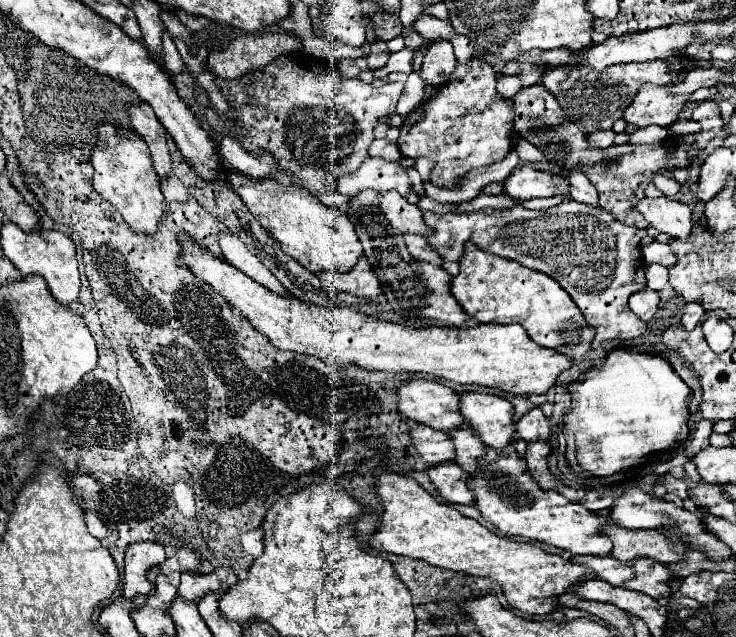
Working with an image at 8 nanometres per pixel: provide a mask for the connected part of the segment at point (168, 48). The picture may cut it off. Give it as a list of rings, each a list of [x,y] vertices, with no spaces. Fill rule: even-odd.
[[[166,30],[162,36],[162,45],[164,67],[166,67],[168,71],[172,71],[172,73],[182,73],[182,71],[186,71],[186,65],[184,65],[184,61],[182,61],[182,57],[180,57],[180,53],[178,53],[178,49],[176,49],[172,37],[168,35]]]

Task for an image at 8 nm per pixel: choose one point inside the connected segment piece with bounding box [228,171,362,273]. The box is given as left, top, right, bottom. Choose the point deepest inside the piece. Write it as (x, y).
(326, 239)

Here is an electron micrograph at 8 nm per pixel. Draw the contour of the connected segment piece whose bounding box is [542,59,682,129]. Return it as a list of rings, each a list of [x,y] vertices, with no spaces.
[[[660,59],[654,61],[642,61],[642,63],[622,63],[622,65],[610,65],[604,71],[596,71],[594,67],[584,67],[584,65],[558,65],[550,67],[550,71],[544,71],[542,75],[542,85],[558,99],[564,117],[572,123],[584,123],[584,121],[594,121],[598,129],[606,129],[604,125],[608,121],[616,121],[622,117],[626,105],[636,95],[636,89],[650,81],[656,85],[670,85],[680,81],[682,75],[668,75],[666,73],[666,63]]]

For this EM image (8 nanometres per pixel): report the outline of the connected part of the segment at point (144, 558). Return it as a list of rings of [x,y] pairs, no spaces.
[[[132,543],[126,551],[126,573],[124,573],[124,597],[136,597],[136,595],[152,595],[154,585],[148,583],[146,573],[154,565],[160,565],[166,561],[166,551],[158,543]]]

